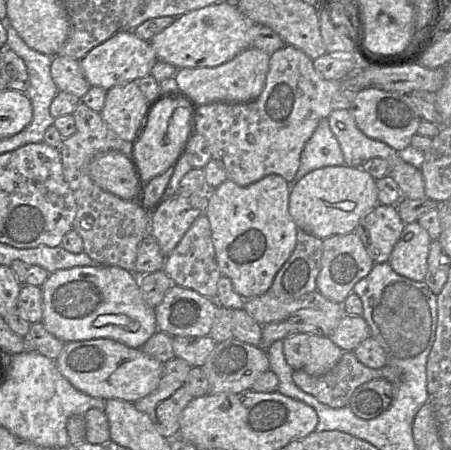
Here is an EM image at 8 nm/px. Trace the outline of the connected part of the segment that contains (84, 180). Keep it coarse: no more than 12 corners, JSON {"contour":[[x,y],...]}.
{"contour":[[82,101],[63,138],[75,230],[101,265],[135,273],[151,212],[96,185],[89,164],[126,143]]}

